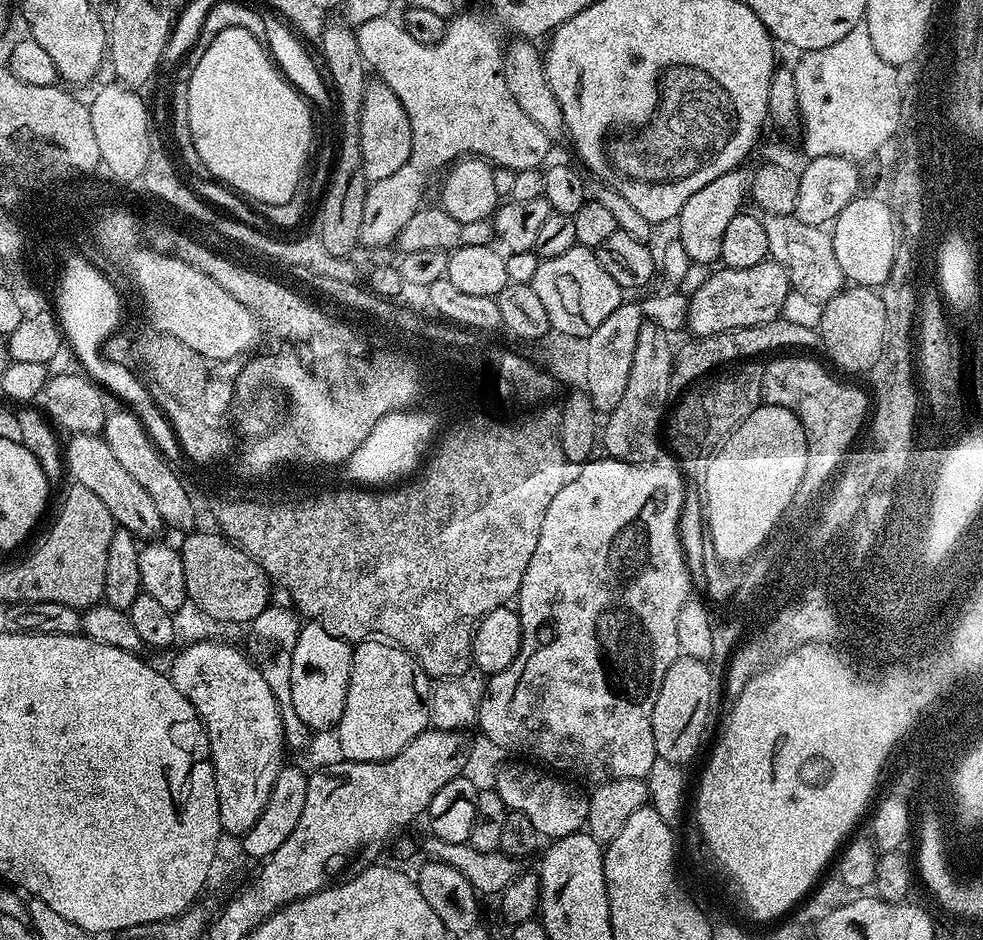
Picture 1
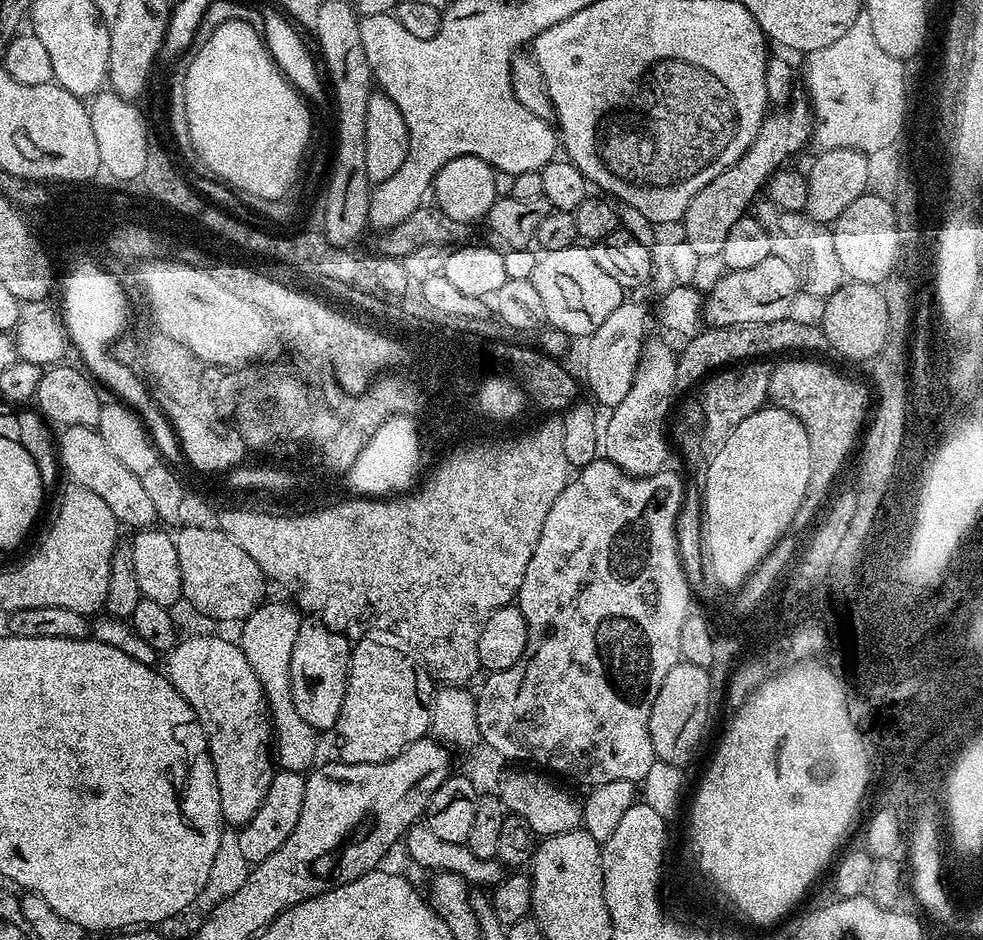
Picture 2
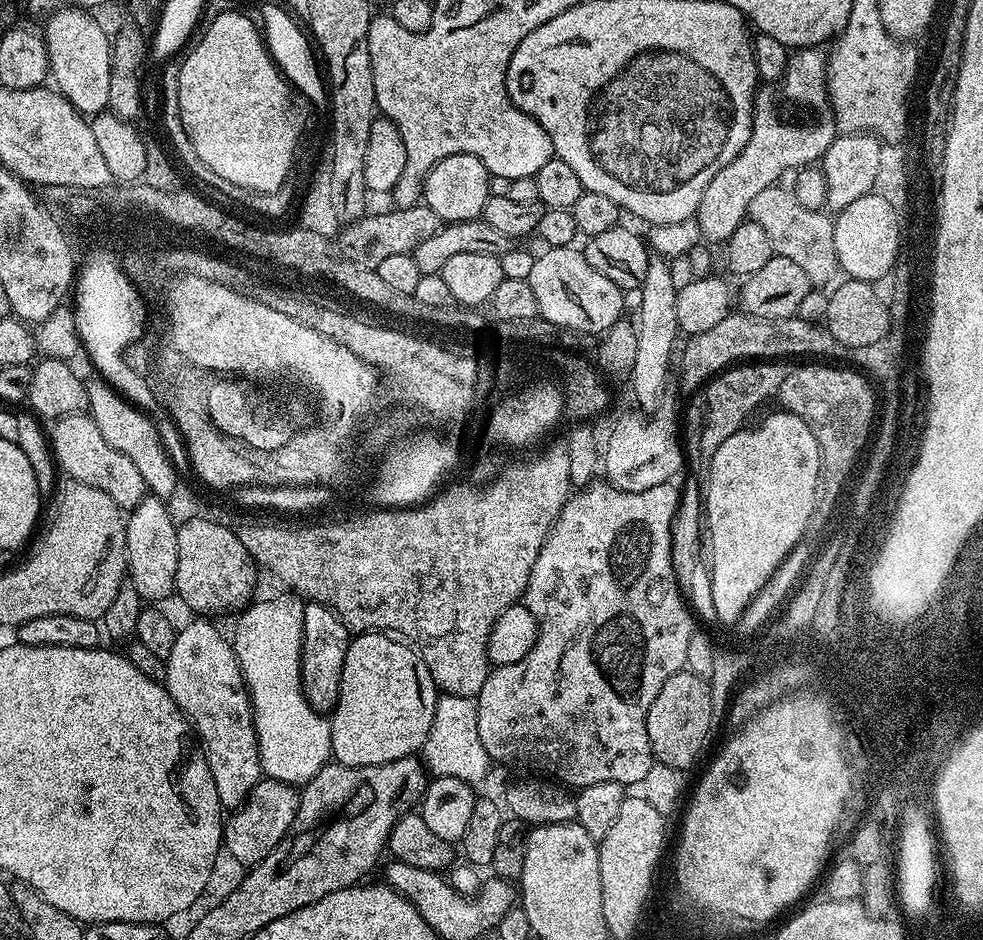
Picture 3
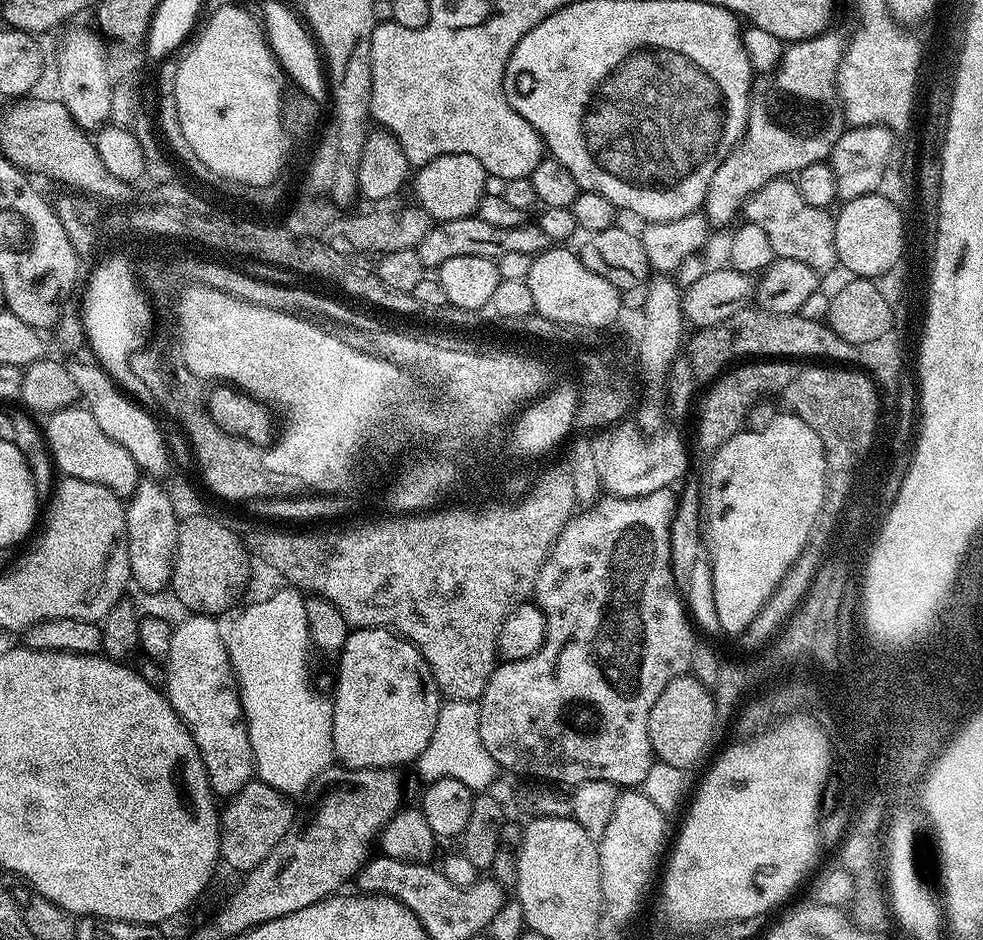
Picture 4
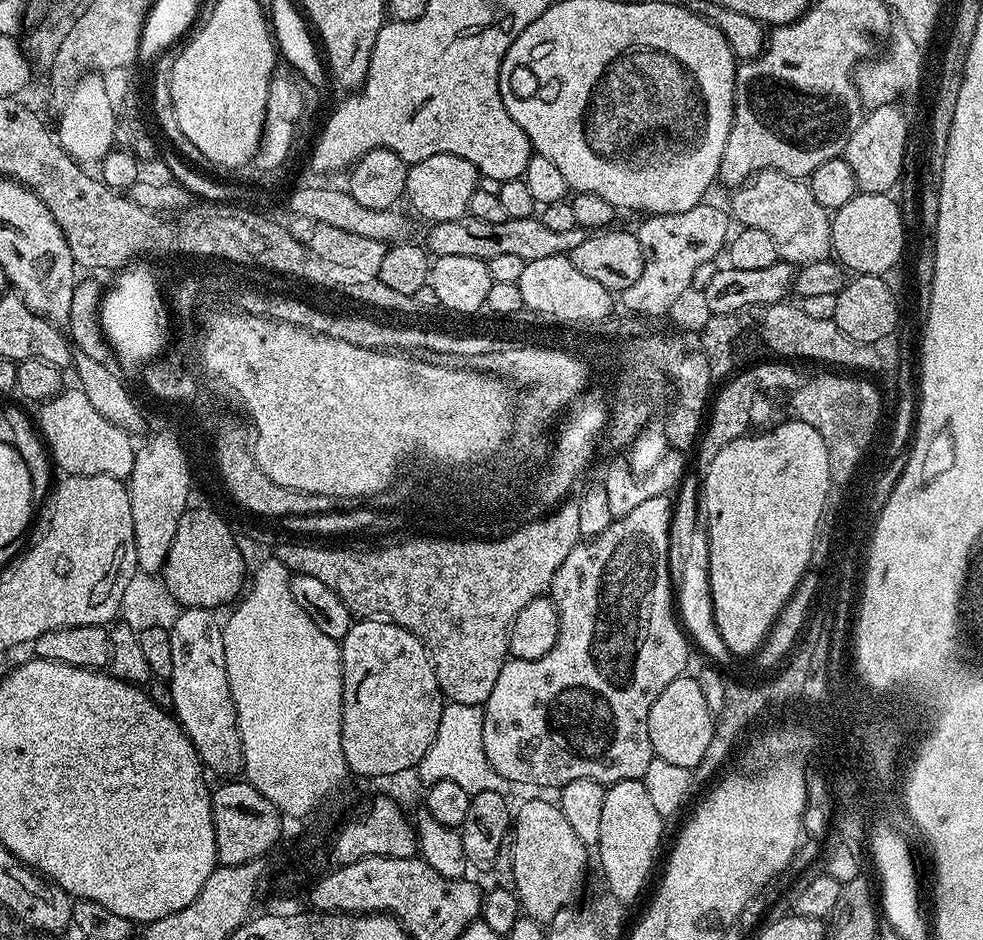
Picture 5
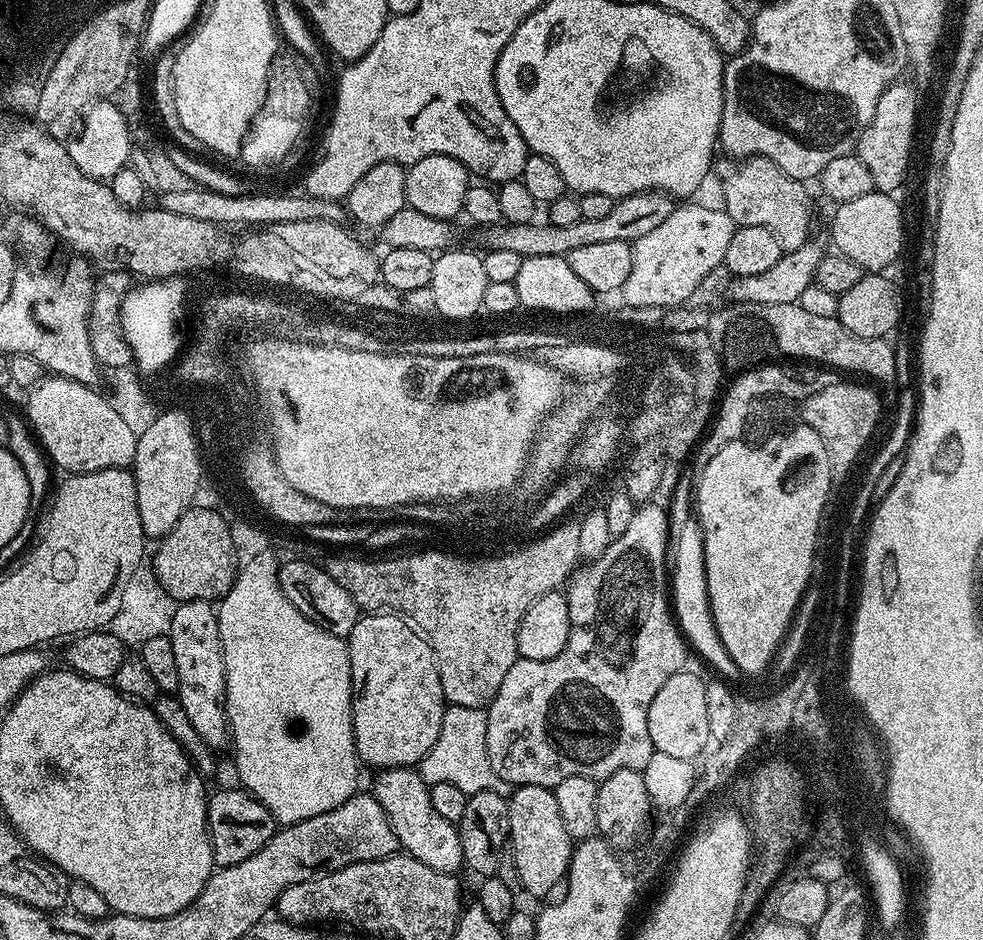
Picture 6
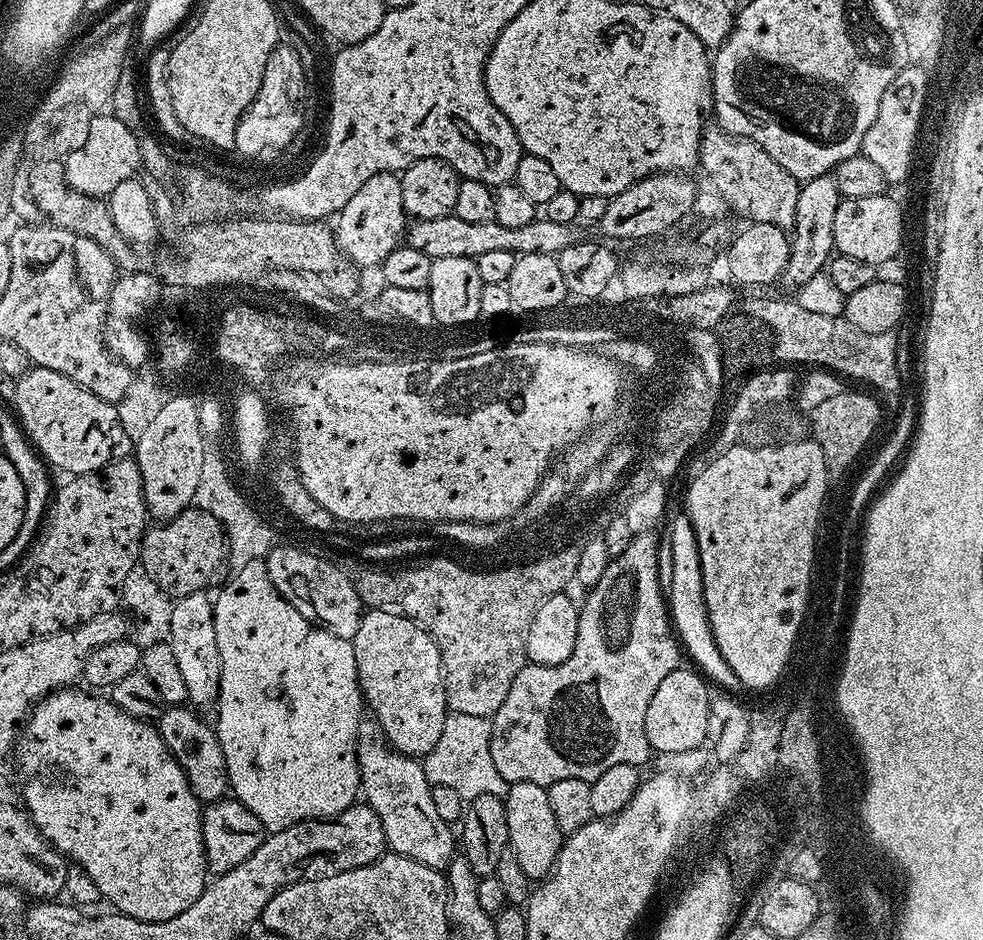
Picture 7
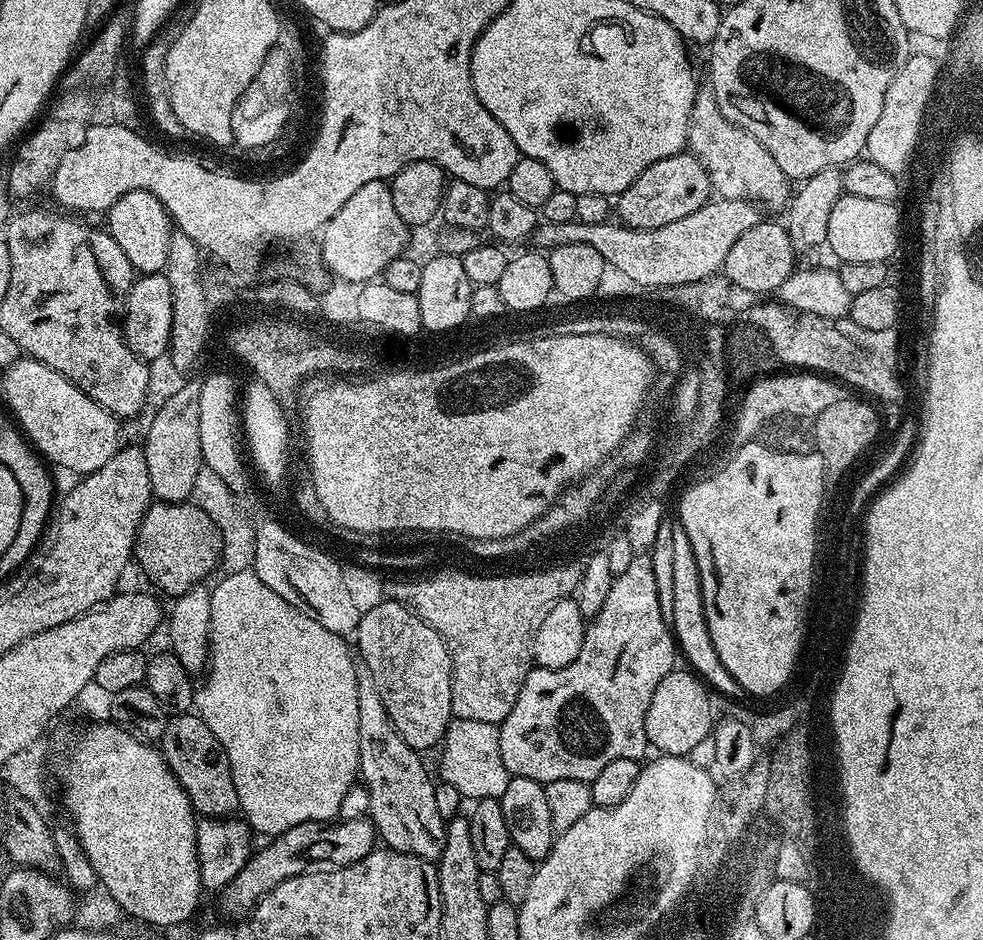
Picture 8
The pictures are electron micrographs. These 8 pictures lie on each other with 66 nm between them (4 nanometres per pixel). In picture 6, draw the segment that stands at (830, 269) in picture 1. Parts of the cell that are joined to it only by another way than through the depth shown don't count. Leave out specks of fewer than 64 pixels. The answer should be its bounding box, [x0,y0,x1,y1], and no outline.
[720,156,812,252]

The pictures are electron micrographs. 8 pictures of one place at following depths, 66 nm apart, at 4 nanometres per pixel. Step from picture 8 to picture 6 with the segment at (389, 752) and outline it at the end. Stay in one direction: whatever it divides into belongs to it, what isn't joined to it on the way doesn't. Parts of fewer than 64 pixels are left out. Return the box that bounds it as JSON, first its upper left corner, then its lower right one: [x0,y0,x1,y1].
[372,768,465,873]

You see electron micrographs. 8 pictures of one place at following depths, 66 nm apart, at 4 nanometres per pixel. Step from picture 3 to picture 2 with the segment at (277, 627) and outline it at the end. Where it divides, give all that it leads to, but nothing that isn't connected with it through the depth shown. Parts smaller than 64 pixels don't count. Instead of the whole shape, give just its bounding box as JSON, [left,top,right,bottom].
[238,603,318,774]

